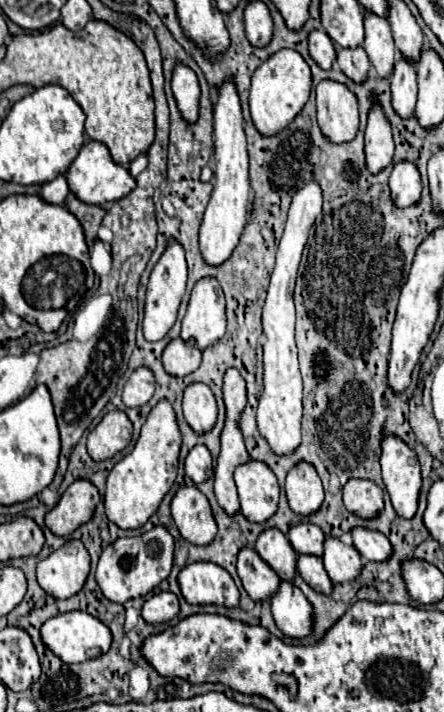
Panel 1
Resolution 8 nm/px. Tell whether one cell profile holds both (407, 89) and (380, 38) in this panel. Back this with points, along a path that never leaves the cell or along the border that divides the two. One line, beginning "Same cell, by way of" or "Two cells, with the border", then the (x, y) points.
Two cells, with the border (390, 77), (392, 74), (392, 69), (394, 68), (396, 62), (397, 55)

